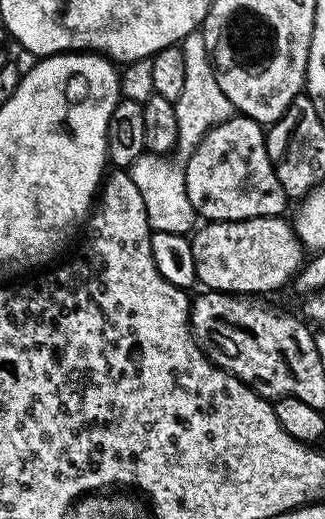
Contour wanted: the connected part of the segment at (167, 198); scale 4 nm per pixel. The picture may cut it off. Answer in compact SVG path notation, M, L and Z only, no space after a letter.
M203 32L186 35L182 48L186 55L186 83L182 86L182 95L174 103L178 123L181 125L175 152L171 155L161 155L145 151L130 167L130 172L138 186L138 192L142 195L142 203L146 203L148 224L153 230L188 235L197 224L198 214L186 195L184 166L188 163L188 156L195 151L196 144L211 129L218 127L218 123L226 123L226 119L233 117L234 110L230 99L226 99L226 91L218 87L218 79L212 70L211 61L208 60Z

